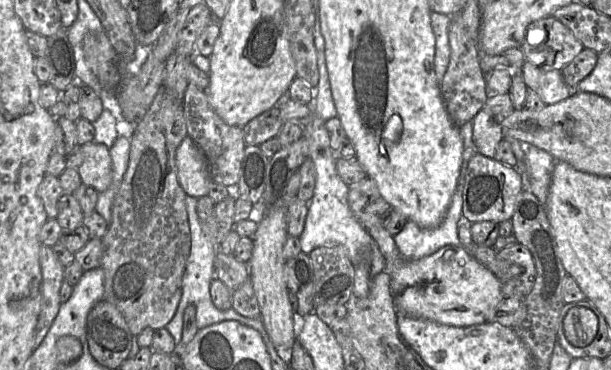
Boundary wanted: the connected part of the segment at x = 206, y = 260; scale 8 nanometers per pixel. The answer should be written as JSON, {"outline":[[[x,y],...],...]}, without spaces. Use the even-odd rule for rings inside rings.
{"outline":[[[186,195],[186,209],[188,214],[190,234],[191,234],[191,251],[187,260],[186,268],[182,278],[182,295],[176,312],[165,328],[174,338],[175,344],[179,344],[182,338],[183,318],[185,309],[193,304],[196,307],[196,323],[198,329],[216,324],[226,320],[236,320],[244,325],[257,330],[262,337],[269,337],[261,318],[248,318],[240,315],[233,308],[227,310],[219,310],[215,307],[210,296],[211,281],[214,276],[214,259],[219,250],[219,245],[215,245],[203,232],[202,222],[197,214],[198,198]]]}

